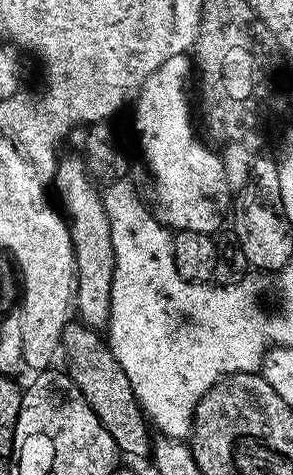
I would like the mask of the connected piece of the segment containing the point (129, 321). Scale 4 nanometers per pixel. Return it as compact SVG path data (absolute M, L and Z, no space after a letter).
M120 180L110 183L102 191L103 207L107 213L109 232L111 233L112 256L114 266L112 268L112 280L110 286L110 317L107 319L105 327L105 341L111 351L111 355L121 364L125 376L129 376L129 384L133 388L135 398L139 402L139 407L143 410L143 417L152 427L159 429L158 433L164 438L177 438L180 440L190 439L193 423L195 421L195 409L201 400L201 396L215 385L221 378L226 378L228 374L253 374L263 365L264 347L259 347L259 337L271 326L271 318L263 311L263 306L259 303L259 290L255 286L250 286L247 280L238 282L236 286L217 286L205 282L186 282L177 272L175 261L173 260L173 248L171 240L172 231L168 230L162 222L155 219L151 213L150 205L135 191L135 186L131 180Z

